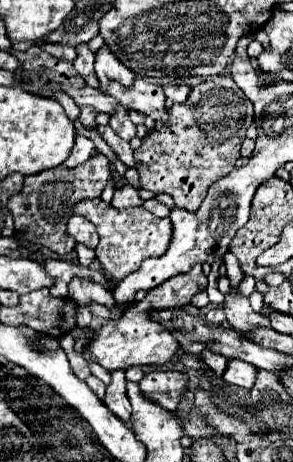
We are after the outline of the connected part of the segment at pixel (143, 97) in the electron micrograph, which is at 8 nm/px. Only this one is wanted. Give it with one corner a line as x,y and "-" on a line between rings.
138,77
132,87
122,87
120,83
110,83
110,87
106,87
106,89
98,87
98,89
102,93
112,95
126,109
132,109
132,111
138,111
142,115
148,115
154,121
168,121
168,111
164,107
166,95
164,95
160,85
148,83
148,81

